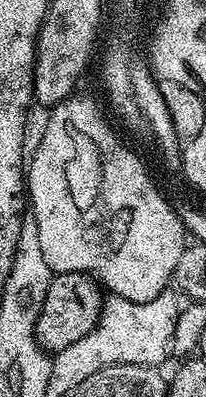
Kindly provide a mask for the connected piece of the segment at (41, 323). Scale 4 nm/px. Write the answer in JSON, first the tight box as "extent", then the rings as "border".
{"extent":[36,273,105,354],"border":[[[58,273],[50,283],[50,291],[46,291],[46,303],[42,303],[42,311],[36,324],[36,342],[49,354],[61,353],[70,343],[78,343],[82,335],[90,335],[104,309],[105,290],[99,281],[88,273]]]}

